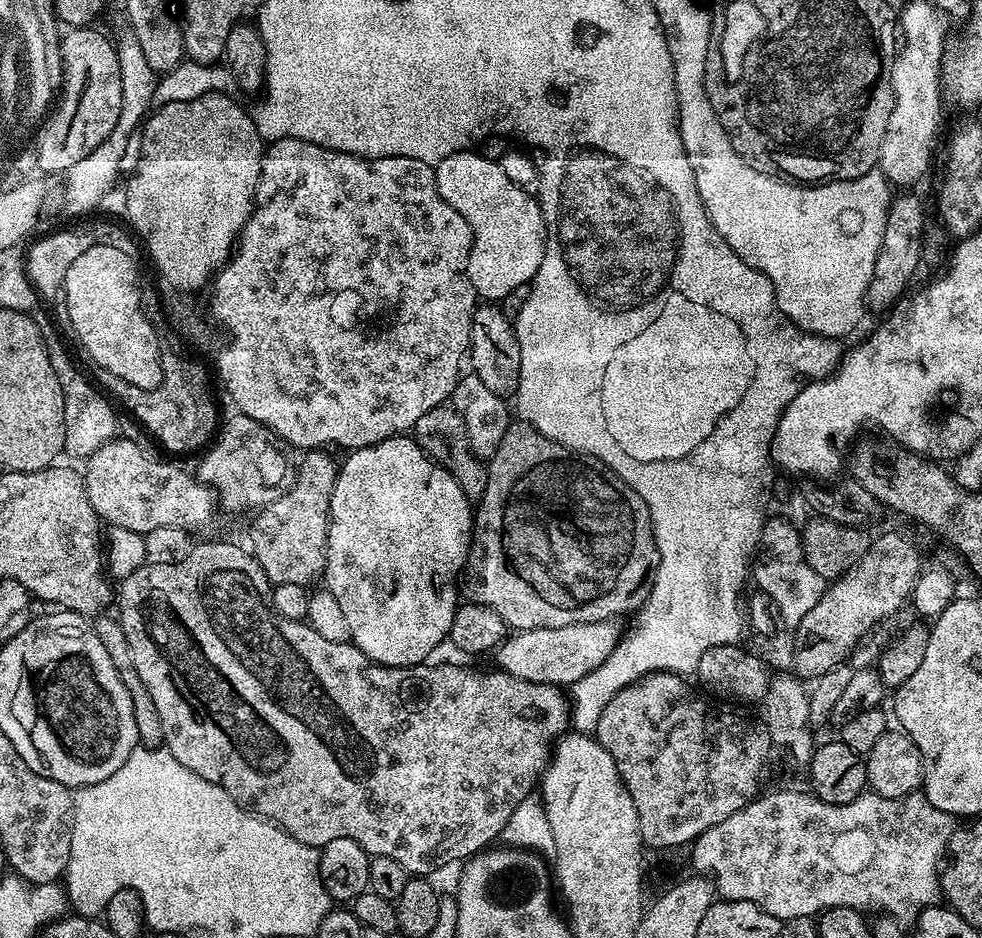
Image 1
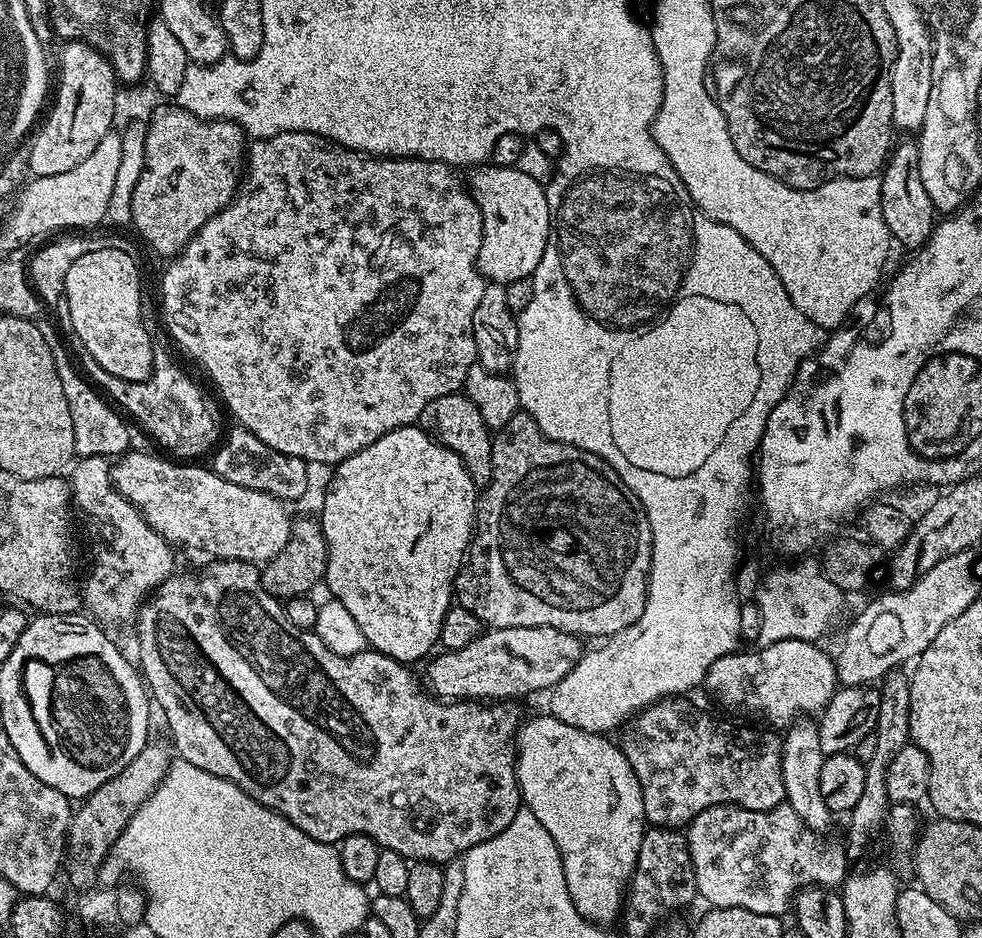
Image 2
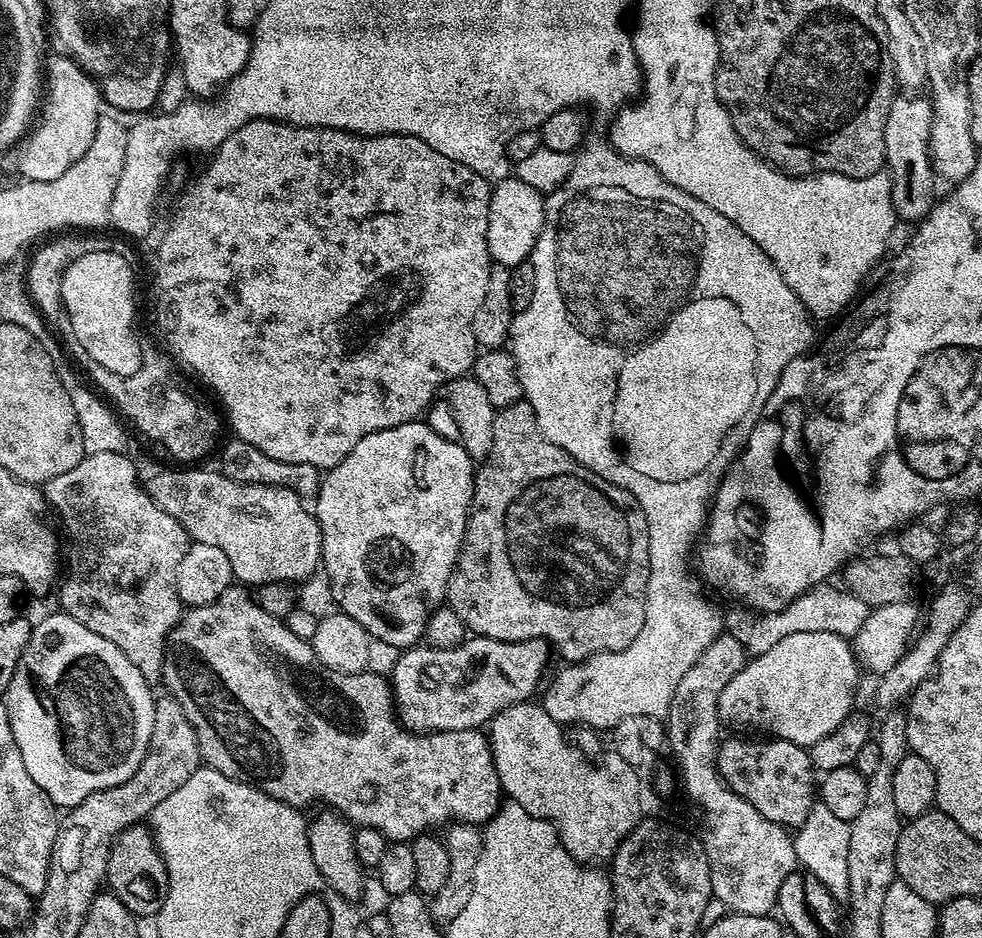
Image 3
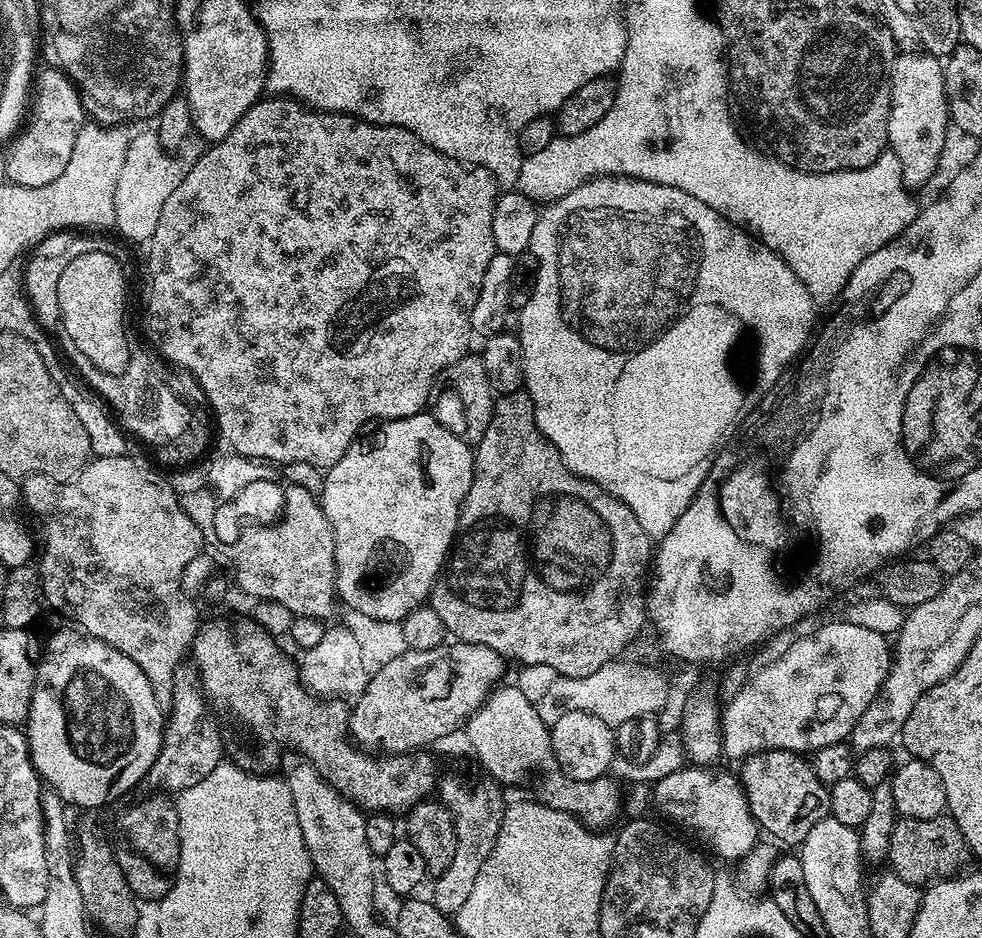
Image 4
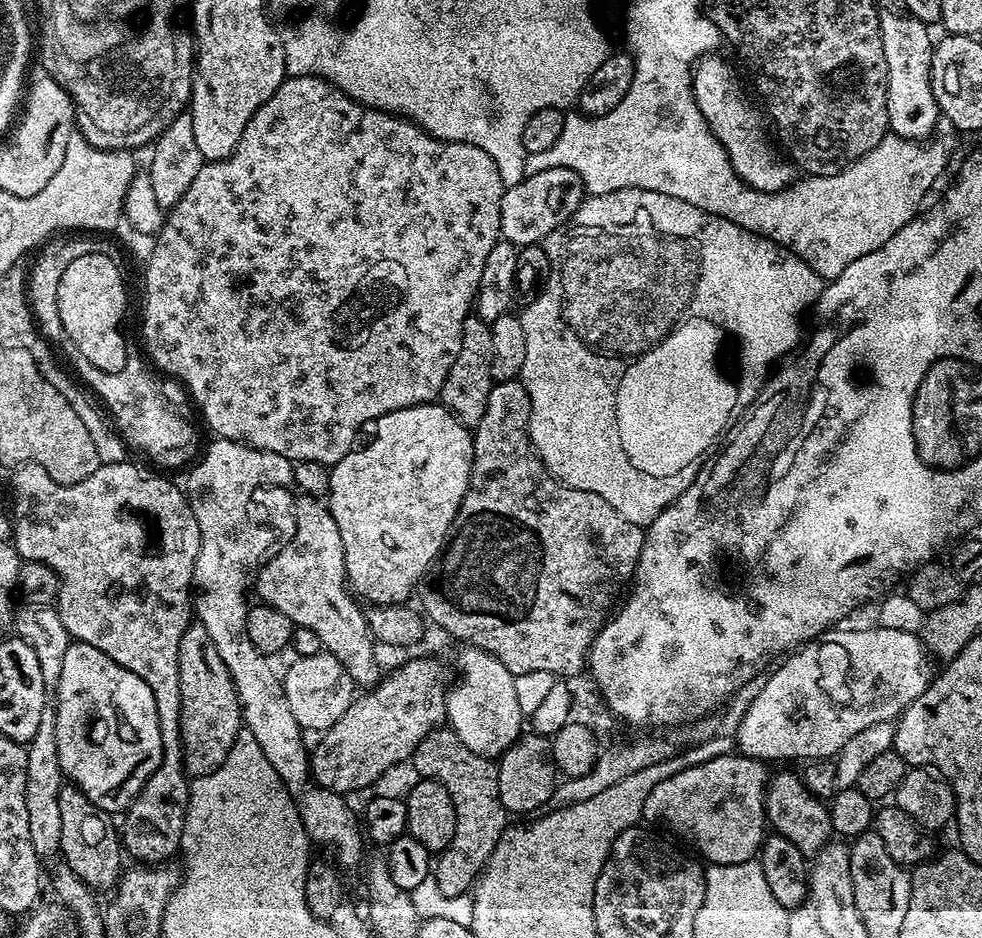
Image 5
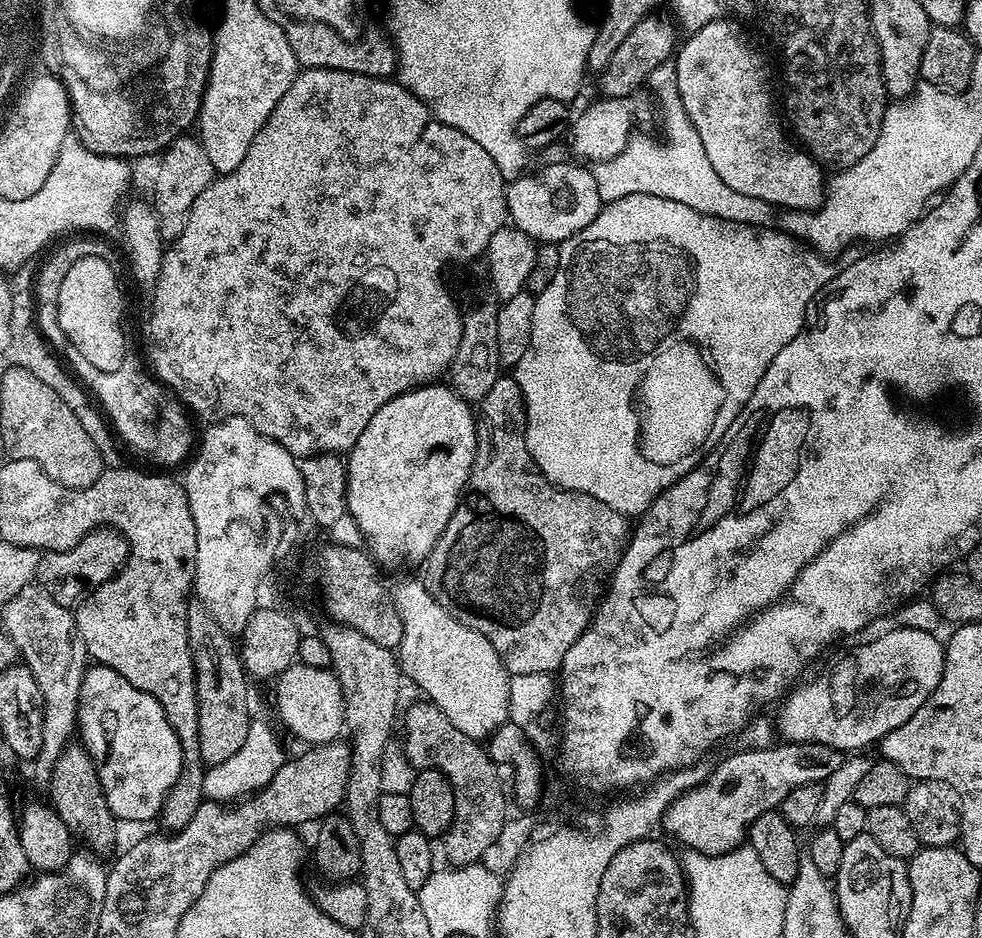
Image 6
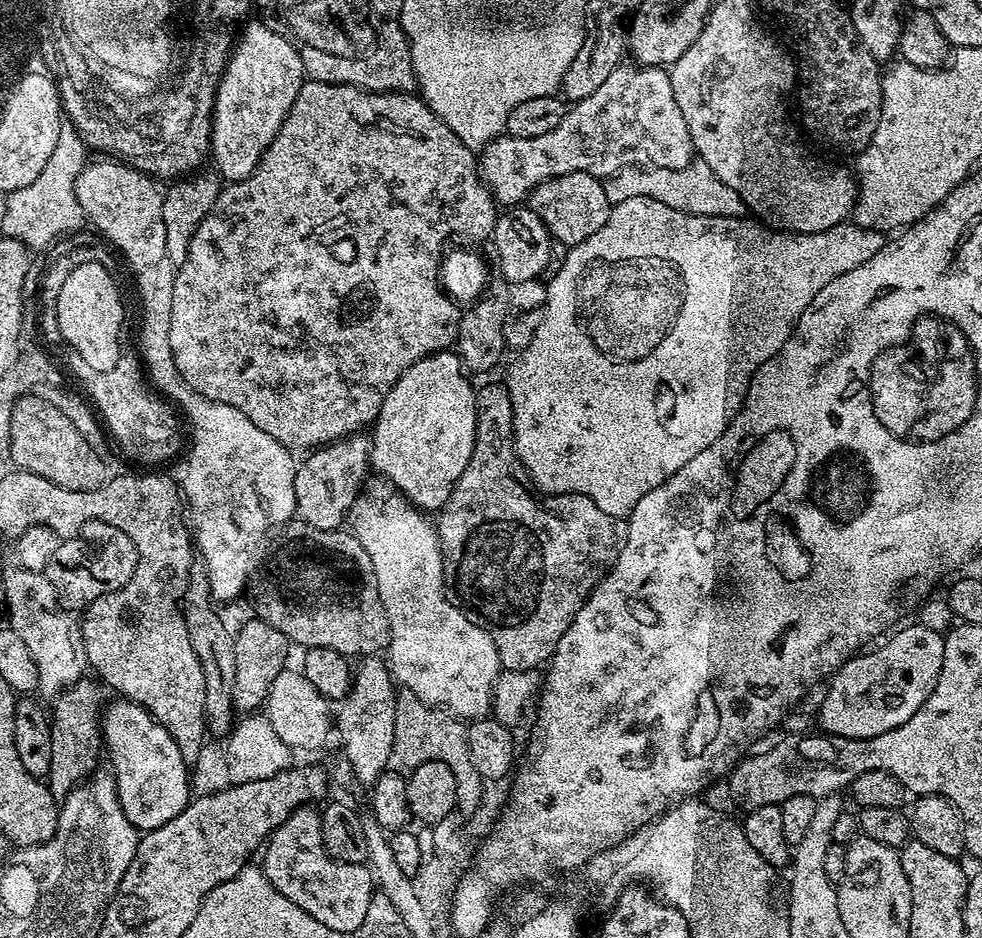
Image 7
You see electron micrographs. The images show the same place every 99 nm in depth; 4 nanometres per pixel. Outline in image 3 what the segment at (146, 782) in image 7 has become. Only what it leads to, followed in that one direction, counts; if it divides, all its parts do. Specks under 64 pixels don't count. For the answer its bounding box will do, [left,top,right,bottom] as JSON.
[6,610,154,810]

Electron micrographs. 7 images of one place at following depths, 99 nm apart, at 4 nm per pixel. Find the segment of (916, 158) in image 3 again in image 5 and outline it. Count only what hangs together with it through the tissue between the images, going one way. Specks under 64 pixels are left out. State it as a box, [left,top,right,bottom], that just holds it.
[880,10,941,142]

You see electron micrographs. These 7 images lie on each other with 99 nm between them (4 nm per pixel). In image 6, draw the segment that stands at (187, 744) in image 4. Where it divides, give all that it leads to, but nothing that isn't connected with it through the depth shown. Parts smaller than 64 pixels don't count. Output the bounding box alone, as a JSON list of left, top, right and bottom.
[186,599,250,766]

